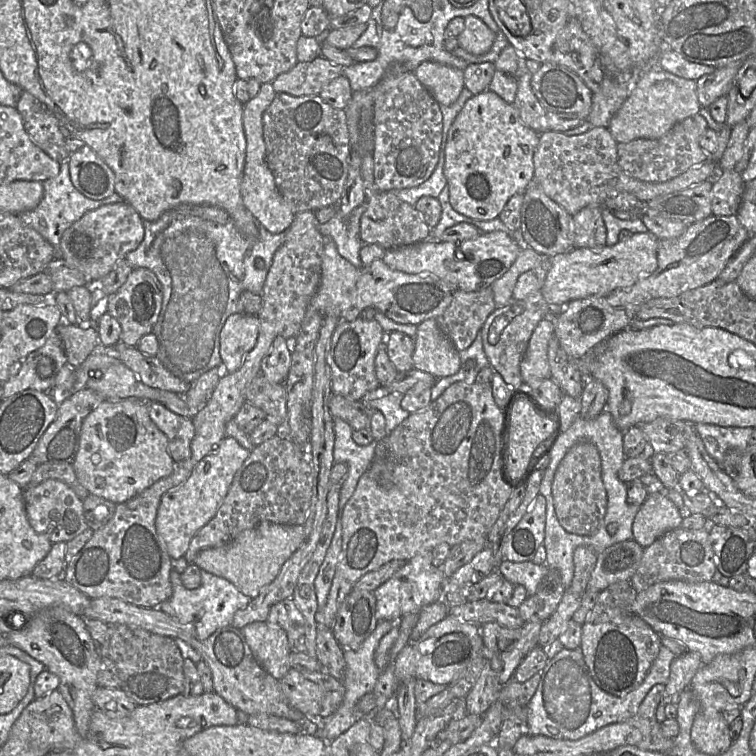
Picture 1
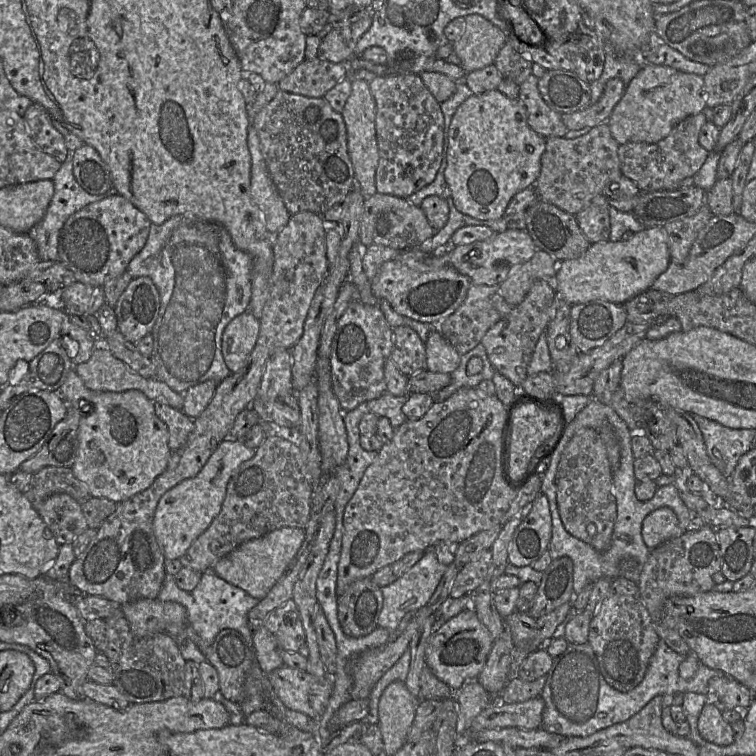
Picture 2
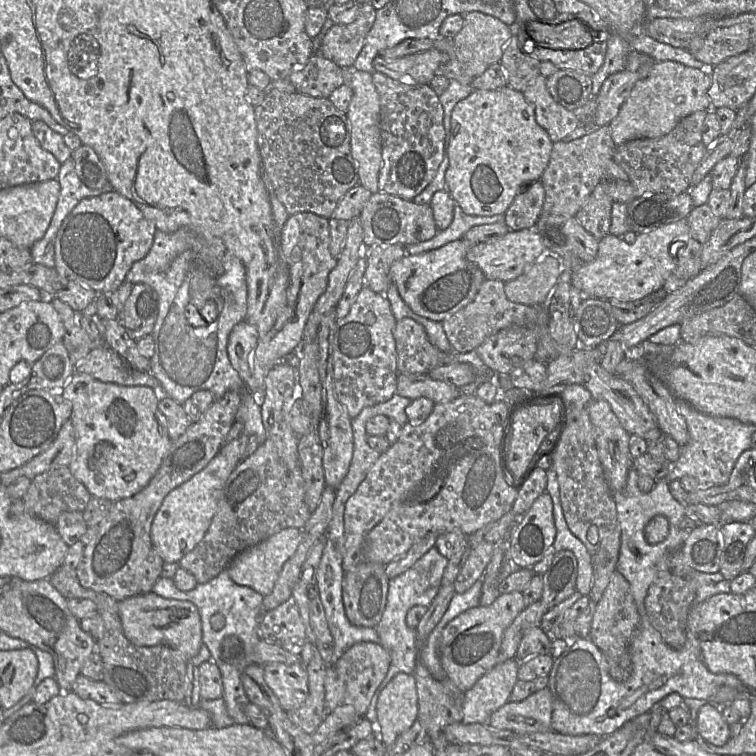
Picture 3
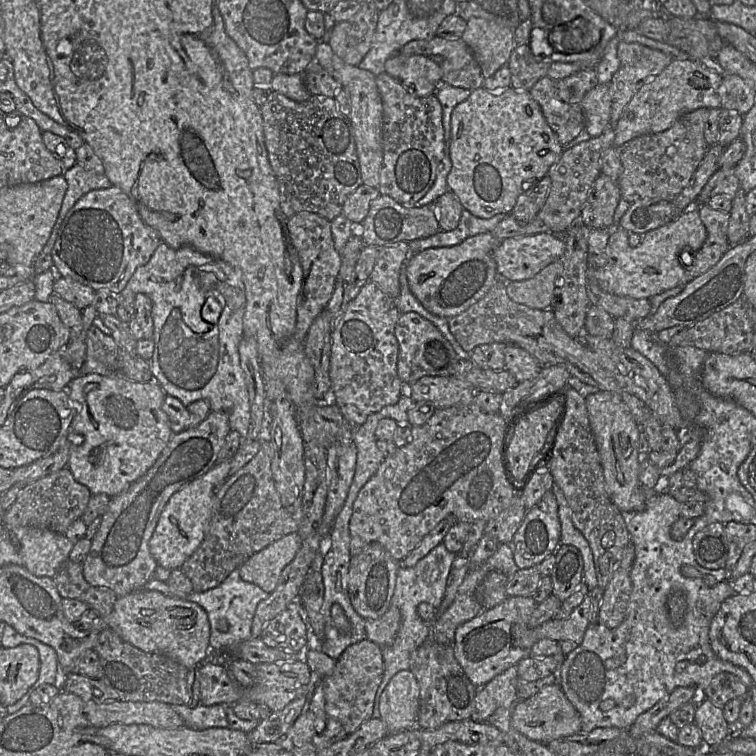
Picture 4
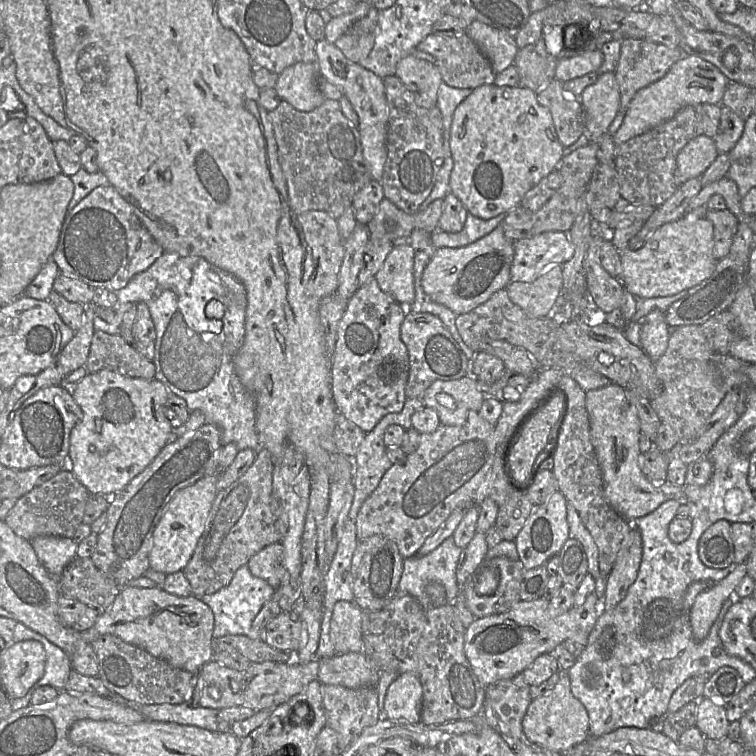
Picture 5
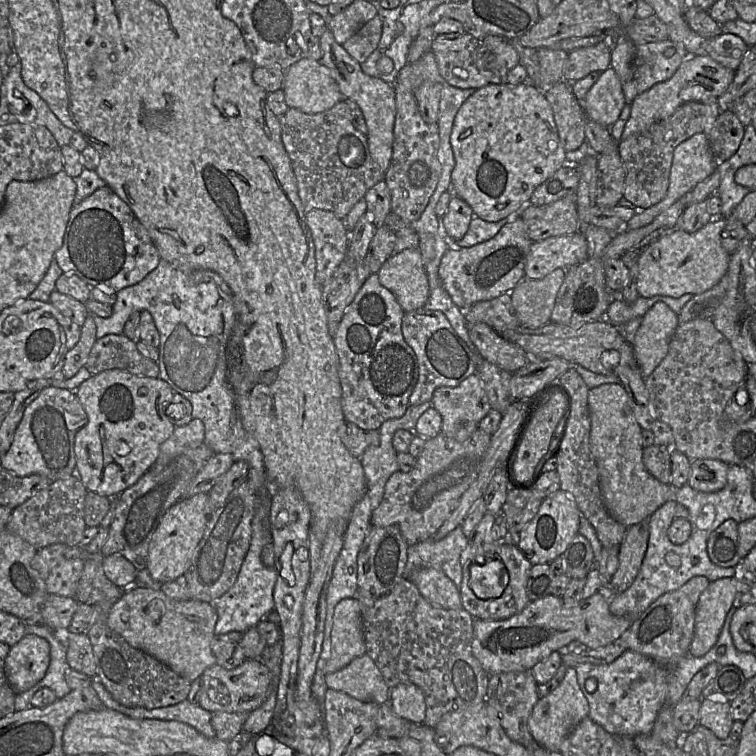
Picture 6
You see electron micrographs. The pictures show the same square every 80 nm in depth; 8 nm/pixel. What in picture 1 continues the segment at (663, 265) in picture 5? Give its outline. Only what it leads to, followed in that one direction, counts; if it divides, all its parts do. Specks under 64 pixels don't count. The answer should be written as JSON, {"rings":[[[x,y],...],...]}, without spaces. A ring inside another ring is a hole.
{"rings":[[[648,231],[632,234],[613,246],[575,248],[558,254],[550,258],[542,295],[549,305],[565,306],[574,300],[603,296],[630,287],[657,269],[658,242],[659,239]]]}

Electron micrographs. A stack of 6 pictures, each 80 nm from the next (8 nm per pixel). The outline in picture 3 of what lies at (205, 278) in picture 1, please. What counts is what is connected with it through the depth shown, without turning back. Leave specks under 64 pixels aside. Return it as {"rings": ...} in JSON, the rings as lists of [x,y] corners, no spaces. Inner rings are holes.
{"rings":[[[182,227],[172,233],[156,230],[150,251],[143,259],[136,261],[132,265],[126,275],[125,281],[133,285],[139,283],[147,284],[152,287],[158,295],[158,316],[151,334],[154,339],[154,355],[150,358],[150,372],[160,383],[163,394],[171,397],[178,403],[183,404],[188,398],[190,398],[195,392],[199,390],[211,391],[214,395],[214,401],[221,399],[229,391],[239,391],[241,392],[242,397],[240,406],[236,413],[235,421],[242,422],[244,424],[245,433],[249,435],[255,434],[260,439],[260,444],[263,443],[267,438],[267,434],[262,421],[261,406],[256,403],[253,394],[247,390],[244,381],[239,376],[239,373],[233,368],[227,353],[228,339],[233,327],[241,321],[246,320],[247,315],[248,289],[246,281],[246,269],[241,260],[226,248],[224,242],[220,238],[204,238],[192,228]],[[208,302],[214,302],[216,305],[218,305],[218,302],[223,303],[221,313],[219,313],[216,319],[214,319],[212,322],[207,322],[201,315],[201,308],[203,308],[203,306]]]}

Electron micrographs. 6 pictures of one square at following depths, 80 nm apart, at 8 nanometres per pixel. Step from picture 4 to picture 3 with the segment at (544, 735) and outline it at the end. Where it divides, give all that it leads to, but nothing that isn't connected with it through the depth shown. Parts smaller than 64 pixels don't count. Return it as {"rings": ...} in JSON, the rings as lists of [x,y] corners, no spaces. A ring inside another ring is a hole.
{"rings":[[[548,687],[520,702],[507,702],[489,717],[487,724],[519,734],[552,731],[552,695]]]}

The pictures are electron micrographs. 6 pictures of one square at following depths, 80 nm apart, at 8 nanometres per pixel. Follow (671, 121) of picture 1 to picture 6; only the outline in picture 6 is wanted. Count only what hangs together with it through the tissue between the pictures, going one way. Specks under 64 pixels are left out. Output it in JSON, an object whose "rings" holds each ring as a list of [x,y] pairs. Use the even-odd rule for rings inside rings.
{"rings":[[[689,56],[670,79],[655,84],[633,100],[631,114],[624,127],[621,140],[647,129],[657,121],[670,117],[678,107],[686,102],[716,101],[732,83],[735,72],[709,56]]]}

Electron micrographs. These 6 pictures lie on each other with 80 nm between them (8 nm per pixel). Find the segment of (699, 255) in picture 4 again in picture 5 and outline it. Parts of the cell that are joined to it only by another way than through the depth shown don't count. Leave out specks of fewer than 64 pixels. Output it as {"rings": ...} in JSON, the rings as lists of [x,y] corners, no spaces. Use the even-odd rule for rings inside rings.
{"rings":[[[728,209],[718,211],[708,210],[705,218],[713,224],[713,256],[719,261],[730,254],[730,248],[738,228],[739,220]]]}

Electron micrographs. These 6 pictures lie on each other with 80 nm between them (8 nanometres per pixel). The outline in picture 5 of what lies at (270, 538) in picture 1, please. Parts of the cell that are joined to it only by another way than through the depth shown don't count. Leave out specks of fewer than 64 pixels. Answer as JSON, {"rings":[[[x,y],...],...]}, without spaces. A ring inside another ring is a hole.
{"rings":[[[280,542],[272,543],[253,555],[247,566],[253,576],[268,582],[274,589],[280,586],[278,567],[281,564],[283,546]]]}

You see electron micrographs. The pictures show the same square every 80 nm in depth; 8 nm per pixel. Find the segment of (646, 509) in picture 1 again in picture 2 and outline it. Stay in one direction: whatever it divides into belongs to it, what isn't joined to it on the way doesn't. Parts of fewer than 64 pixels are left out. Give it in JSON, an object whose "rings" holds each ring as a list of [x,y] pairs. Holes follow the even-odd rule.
{"rings":[[[661,507],[648,514],[642,523],[642,536],[646,545],[654,549],[682,533],[675,512]]]}

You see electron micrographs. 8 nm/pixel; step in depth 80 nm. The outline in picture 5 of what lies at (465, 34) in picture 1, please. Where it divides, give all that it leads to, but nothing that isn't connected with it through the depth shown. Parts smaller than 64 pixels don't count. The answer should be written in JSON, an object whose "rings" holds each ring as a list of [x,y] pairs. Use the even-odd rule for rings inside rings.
{"rings":[[[479,21],[467,26],[465,33],[488,57],[496,74],[513,65],[519,50],[514,37]]]}

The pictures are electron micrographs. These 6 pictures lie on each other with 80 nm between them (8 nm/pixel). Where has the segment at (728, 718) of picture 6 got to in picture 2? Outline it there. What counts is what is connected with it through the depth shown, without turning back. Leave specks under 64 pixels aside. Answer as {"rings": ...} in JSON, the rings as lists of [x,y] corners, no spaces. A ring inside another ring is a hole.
{"rings":[[[706,703],[697,722],[700,736],[707,742],[718,746],[727,746],[733,743],[731,724],[722,717],[722,712],[713,703]]]}

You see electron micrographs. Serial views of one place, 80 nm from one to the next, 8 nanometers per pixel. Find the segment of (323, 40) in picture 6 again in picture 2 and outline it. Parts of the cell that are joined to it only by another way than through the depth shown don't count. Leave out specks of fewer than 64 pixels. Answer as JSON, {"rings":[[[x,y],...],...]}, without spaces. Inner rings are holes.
{"rings":[[[352,78],[352,91],[342,111],[346,124],[348,150],[354,167],[359,190],[366,196],[377,193],[376,169],[379,161],[379,150],[376,135],[376,101],[372,95],[369,82]]]}

